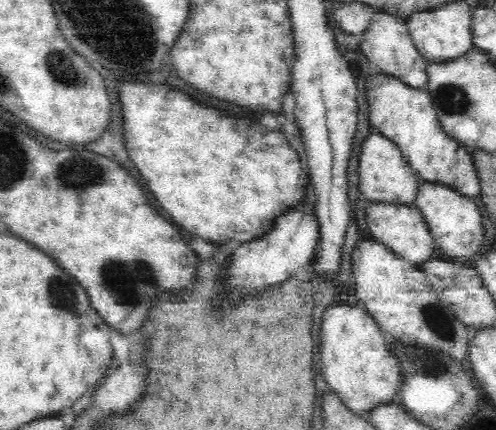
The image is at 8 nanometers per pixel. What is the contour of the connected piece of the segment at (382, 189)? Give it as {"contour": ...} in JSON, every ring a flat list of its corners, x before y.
{"contour":[[373,130,361,146,359,152,359,182,361,194,367,202,391,202,393,204,414,205,415,193,419,186,419,176,411,169,401,150,391,139]]}

